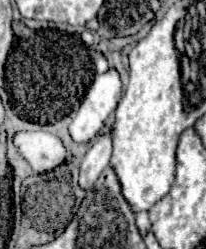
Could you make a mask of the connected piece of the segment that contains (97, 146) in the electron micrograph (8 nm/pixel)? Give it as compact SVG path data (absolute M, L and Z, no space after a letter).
M111 132L95 138L91 148L83 156L79 166L79 188L91 190L95 186L99 174L109 166L109 154L111 154Z

